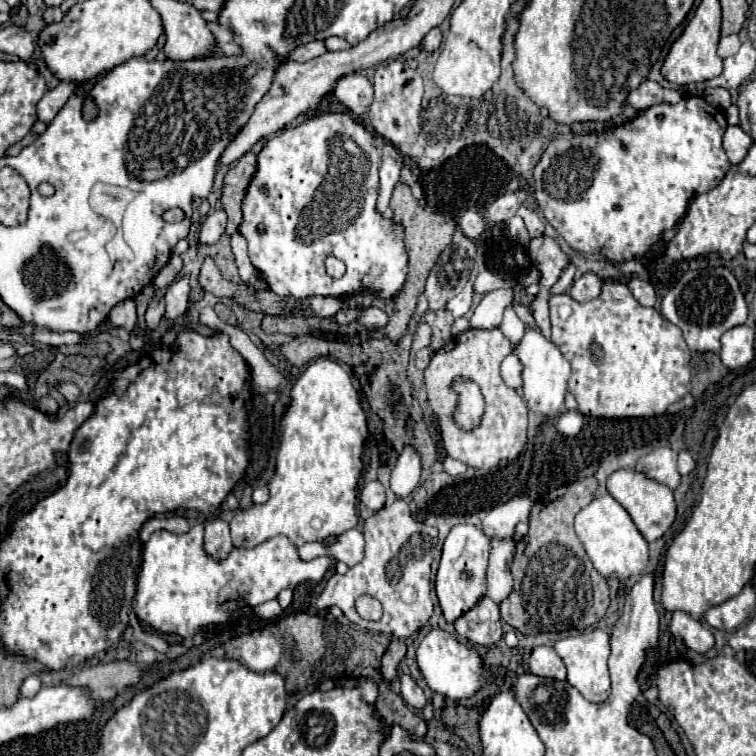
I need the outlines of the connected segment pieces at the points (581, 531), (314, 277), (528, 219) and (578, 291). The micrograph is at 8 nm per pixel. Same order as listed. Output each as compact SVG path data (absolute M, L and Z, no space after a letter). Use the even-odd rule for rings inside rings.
M612 495L596 497L596 499L592 499L590 505L580 509L580 513L576 515L574 527L586 549L588 559L592 561L592 565L596 567L596 571L602 577L608 579L614 575L616 579L624 581L632 575L636 577L636 575L644 573L644 569L648 565L648 543L636 529L628 511Z
M348 113L316 115L298 127L280 131L264 145L258 155L258 171L242 205L244 221L240 225L240 233L248 241L248 255L252 265L260 269L262 277L270 283L270 289L276 295L300 299L308 295L354 295L364 289L374 289L382 299L390 301L400 293L408 273L404 231L392 219L386 219L376 211L378 167L380 157L372 145L372 133L362 123L354 121ZM258 223L266 225L264 233L256 231ZM328 255L338 257L346 265L346 273L338 281L326 273L324 261Z
M520 205L518 215L524 219L524 223L526 223L528 231L530 231L530 237L538 237L538 235L544 233L544 223L532 209L528 209L526 205Z
M584 273L580 279L574 281L574 285L570 287L568 293L576 301L590 301L590 299L594 299L594 297L600 295L602 283L604 283L604 279L598 277L596 273Z

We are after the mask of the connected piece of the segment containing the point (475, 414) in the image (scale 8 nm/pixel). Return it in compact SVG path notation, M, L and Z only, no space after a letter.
M456 377L452 387L458 393L458 403L454 409L456 425L462 431L476 429L484 415L484 397L482 397L480 387L466 377Z

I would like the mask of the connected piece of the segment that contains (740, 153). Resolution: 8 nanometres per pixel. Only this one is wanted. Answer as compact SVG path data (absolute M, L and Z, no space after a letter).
M739 125L727 126L726 135L724 135L724 151L732 165L738 165L746 157L752 143L754 141L750 139L750 135L744 133Z

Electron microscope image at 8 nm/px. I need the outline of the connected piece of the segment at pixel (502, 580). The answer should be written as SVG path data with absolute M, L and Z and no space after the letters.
M492 539L492 549L490 549L490 563L488 563L488 593L496 605L500 605L512 591L512 565L514 557L514 543L508 539Z

